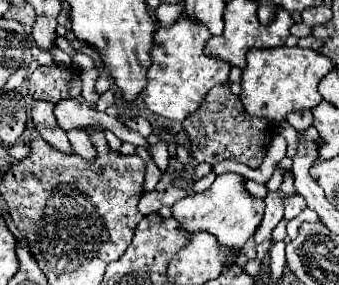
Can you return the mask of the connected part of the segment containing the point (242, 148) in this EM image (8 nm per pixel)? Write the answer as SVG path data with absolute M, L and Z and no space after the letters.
M229 84L215 86L205 102L199 106L195 114L191 114L183 122L183 130L187 132L191 140L191 156L195 162L207 162L215 166L221 160L237 160L241 164L247 164L249 168L259 168L263 162L263 136L275 132L277 124L267 122L265 118L249 116L243 110L241 100L229 90Z

